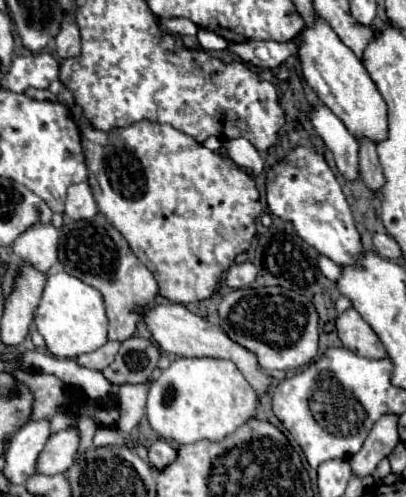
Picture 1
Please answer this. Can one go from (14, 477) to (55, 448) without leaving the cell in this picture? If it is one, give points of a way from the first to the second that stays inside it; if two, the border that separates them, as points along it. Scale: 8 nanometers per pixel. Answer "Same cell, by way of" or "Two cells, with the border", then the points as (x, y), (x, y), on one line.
Two cells, with the border (38, 473), (37, 464), (39, 456), (51, 435)

